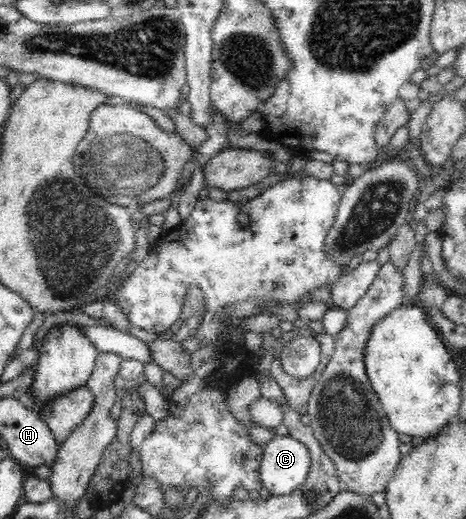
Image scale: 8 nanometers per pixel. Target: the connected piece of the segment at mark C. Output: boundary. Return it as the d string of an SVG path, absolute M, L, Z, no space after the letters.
M274 435L264 445L259 481L272 496L288 495L306 481L310 467L309 449L301 441Z

